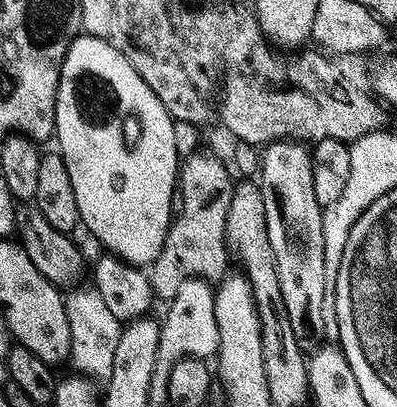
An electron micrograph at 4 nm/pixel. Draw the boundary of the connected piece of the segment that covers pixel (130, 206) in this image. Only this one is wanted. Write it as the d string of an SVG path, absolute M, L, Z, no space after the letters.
M80 34L67 49L65 60L61 66L59 89L57 90L57 104L55 105L55 143L58 143L59 153L67 165L67 174L71 176L71 185L75 189L75 205L79 205L81 214L80 226L86 227L99 242L105 246L104 250L110 255L125 260L134 265L151 265L159 257L163 249L163 241L169 232L171 216L175 211L175 188L179 183L179 155L177 159L177 131L175 120L163 109L159 97L147 89L147 81L135 73L131 61L121 52L120 47L114 45L109 39L100 39L94 35Z

